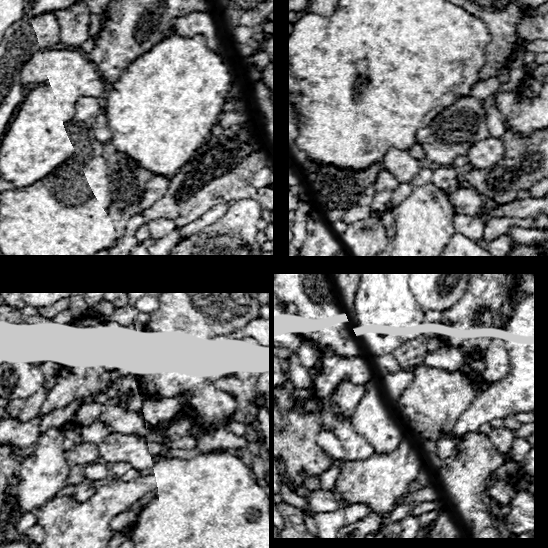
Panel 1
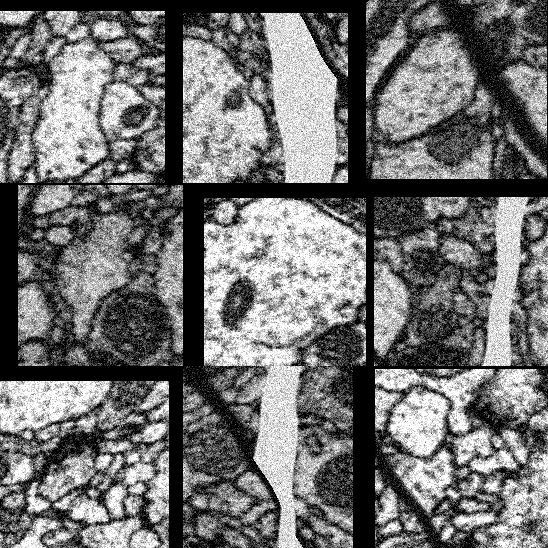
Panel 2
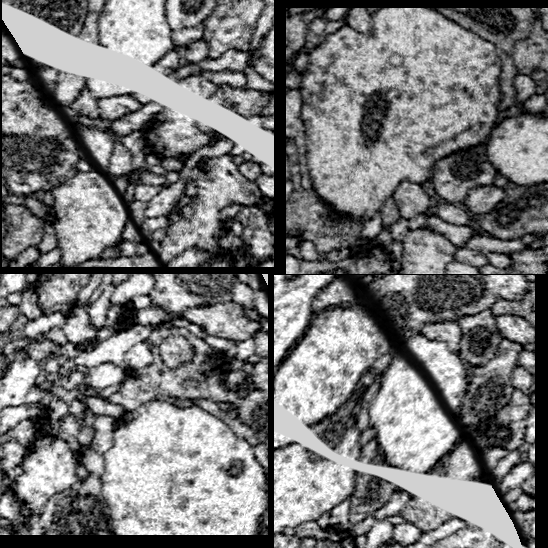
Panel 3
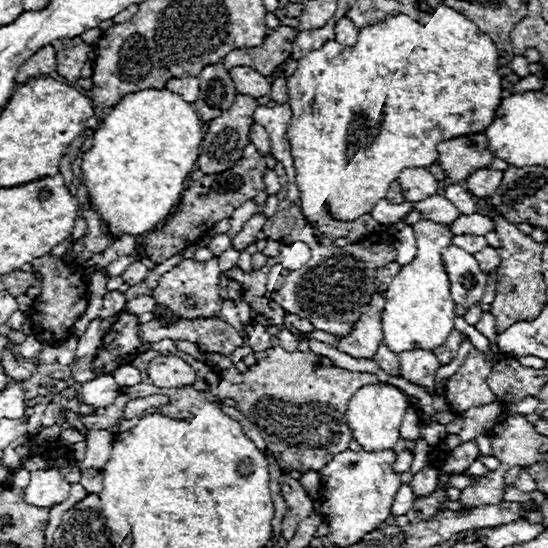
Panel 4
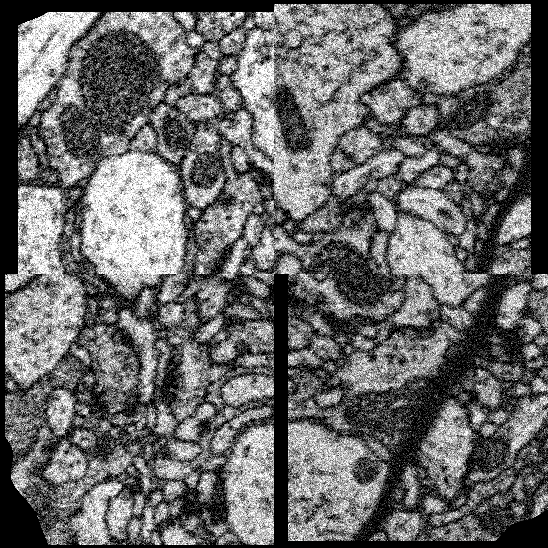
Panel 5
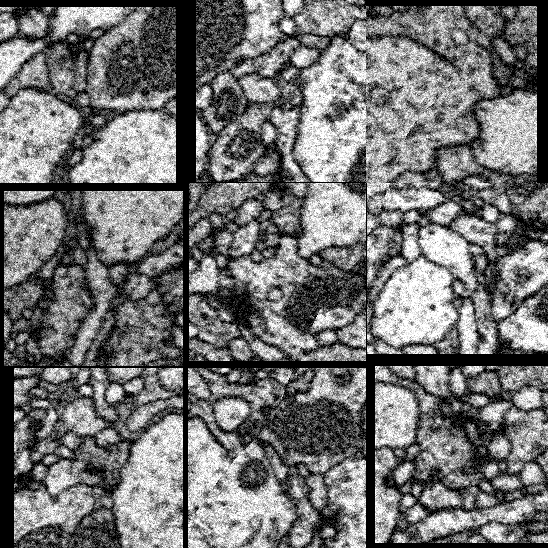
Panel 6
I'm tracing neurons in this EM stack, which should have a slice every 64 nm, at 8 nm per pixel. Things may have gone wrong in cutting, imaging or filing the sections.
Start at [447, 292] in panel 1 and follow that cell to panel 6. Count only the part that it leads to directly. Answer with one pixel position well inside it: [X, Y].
[441, 246]

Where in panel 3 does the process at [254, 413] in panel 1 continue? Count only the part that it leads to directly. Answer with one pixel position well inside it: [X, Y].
[227, 320]

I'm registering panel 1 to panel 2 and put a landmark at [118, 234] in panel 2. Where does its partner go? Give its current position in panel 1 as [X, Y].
[94, 527]

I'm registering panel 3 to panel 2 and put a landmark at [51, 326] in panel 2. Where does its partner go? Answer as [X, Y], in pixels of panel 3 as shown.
[6, 528]

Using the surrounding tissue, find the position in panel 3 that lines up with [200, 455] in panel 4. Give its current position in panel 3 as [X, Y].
[190, 463]

